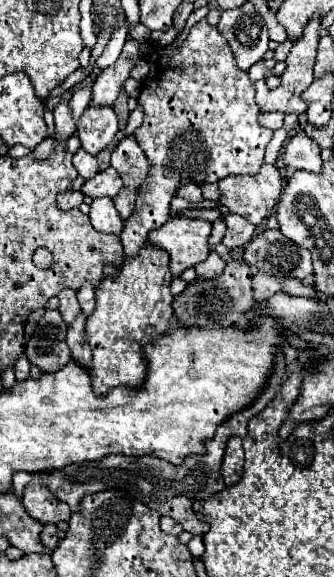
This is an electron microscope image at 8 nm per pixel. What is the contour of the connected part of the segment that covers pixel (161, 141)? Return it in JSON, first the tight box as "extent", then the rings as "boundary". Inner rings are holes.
{"extent":[121,18,273,256],"boundary":[[[203,18],[193,26],[177,54],[167,56],[163,48],[151,48],[151,72],[143,80],[137,102],[145,110],[143,124],[135,130],[139,146],[149,158],[149,176],[137,192],[133,214],[125,220],[121,234],[125,256],[137,256],[147,234],[169,218],[169,202],[175,190],[195,180],[217,182],[229,174],[257,174],[265,146],[273,130],[257,122],[255,86],[245,70],[239,70],[227,40]]]}

